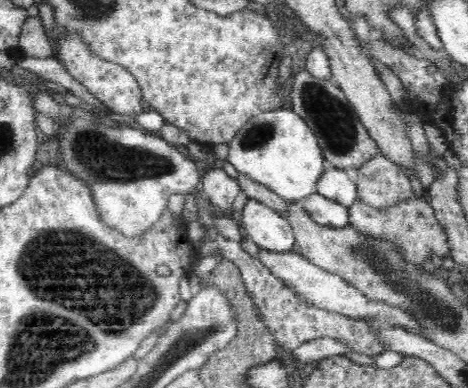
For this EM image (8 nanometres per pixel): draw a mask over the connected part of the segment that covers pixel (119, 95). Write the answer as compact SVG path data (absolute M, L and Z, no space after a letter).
M66 31L66 46L60 48L58 54L72 78L86 86L89 92L102 100L109 110L114 110L118 114L136 114L136 116L144 112L140 106L144 95L134 75L121 63L110 62L94 53L92 47L84 41L81 33Z

